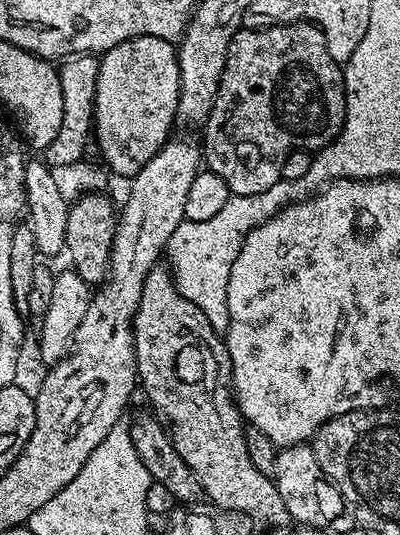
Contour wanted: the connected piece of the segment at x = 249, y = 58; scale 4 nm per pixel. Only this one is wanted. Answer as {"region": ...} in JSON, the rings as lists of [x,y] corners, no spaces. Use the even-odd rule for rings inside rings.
{"region":[[[301,20],[290,24],[277,24],[265,26],[262,30],[240,29],[230,40],[230,48],[226,52],[226,68],[222,72],[222,80],[218,84],[218,92],[212,101],[212,111],[208,121],[202,127],[204,142],[202,141],[202,162],[211,173],[217,174],[222,180],[226,180],[226,188],[229,195],[241,194],[242,196],[254,196],[258,192],[266,192],[276,182],[281,181],[280,173],[282,164],[286,164],[286,156],[295,150],[307,150],[315,152],[335,142],[340,134],[340,129],[346,116],[346,92],[344,91],[344,72],[341,63],[330,56],[326,49],[326,36],[312,22]]]}

